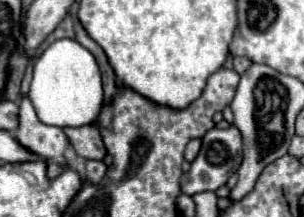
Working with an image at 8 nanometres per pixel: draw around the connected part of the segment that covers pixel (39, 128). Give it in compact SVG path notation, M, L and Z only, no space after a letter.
M28 97L20 101L20 127L16 129L16 139L30 153L46 161L48 179L54 179L68 169L68 161L64 157L64 151L70 145L68 137L60 127L48 127L40 123Z

